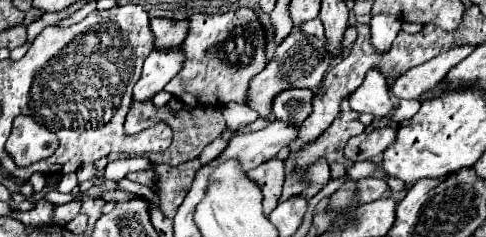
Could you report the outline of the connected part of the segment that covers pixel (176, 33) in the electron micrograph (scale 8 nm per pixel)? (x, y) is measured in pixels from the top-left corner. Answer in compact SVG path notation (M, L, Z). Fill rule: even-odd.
M151 19L151 33L153 33L153 49L171 51L181 45L185 39L187 21L169 21L169 19Z

